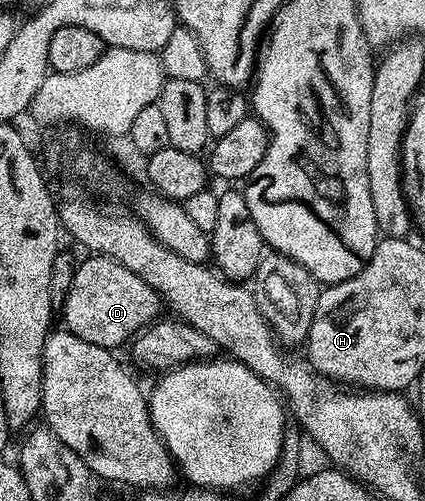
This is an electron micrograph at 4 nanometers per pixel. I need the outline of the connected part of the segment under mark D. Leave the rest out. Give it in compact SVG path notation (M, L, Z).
M92 254L91 259L80 262L73 273L73 285L61 308L62 326L72 331L81 341L116 349L130 344L139 332L144 331L150 323L160 318L165 304L159 292L149 289L137 273L129 273L125 265L106 259L104 255Z

